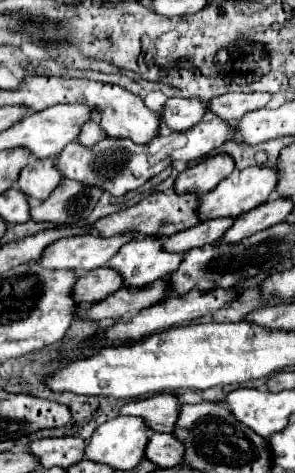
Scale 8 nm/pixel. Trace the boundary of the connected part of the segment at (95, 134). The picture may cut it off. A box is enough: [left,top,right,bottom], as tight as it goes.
[78,120,106,146]

